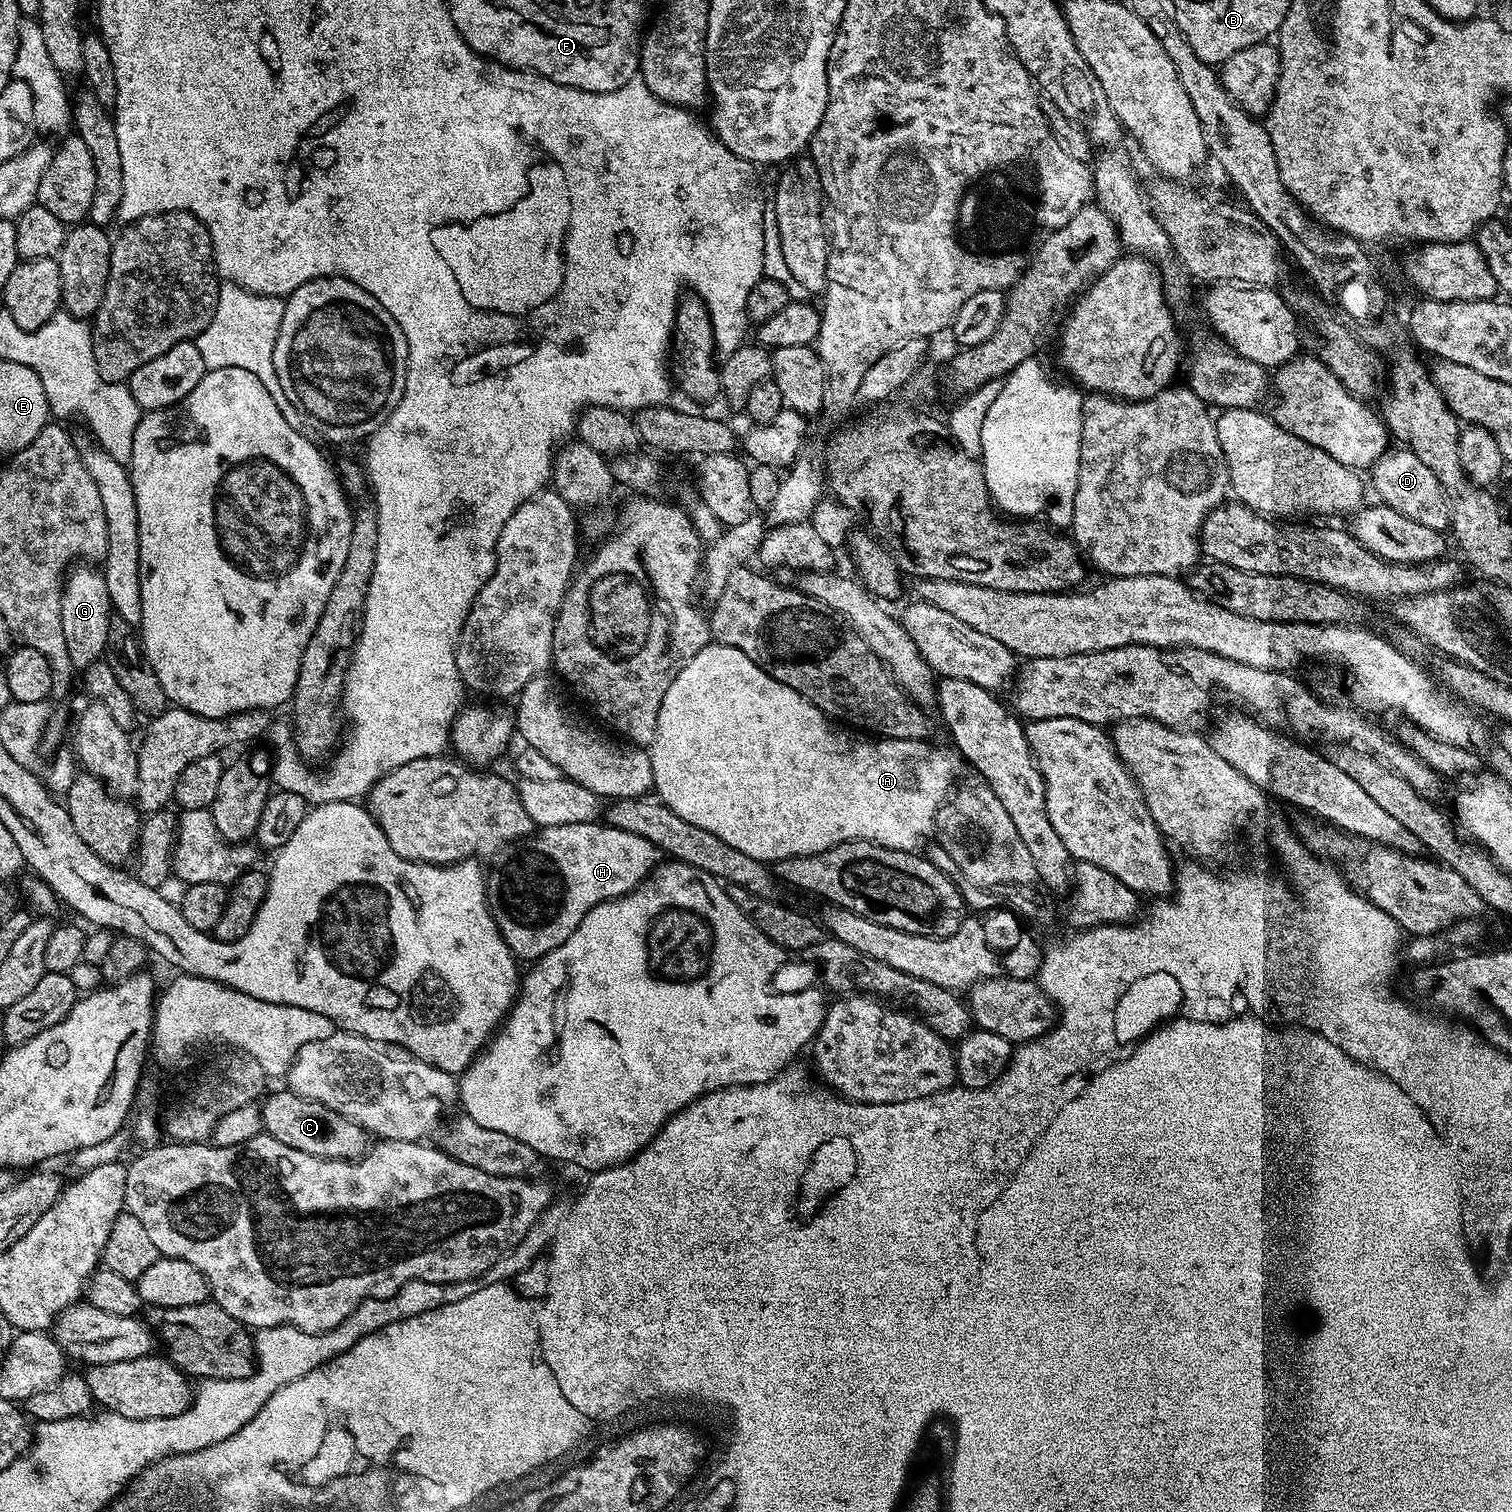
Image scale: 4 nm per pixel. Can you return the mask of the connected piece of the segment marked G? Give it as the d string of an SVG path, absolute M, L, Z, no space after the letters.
M92 566L80 567L84 568L73 567L63 581L60 613L62 614L62 638L66 638L66 654L70 654L72 667L76 670L87 670L103 657L106 630L110 628L110 618L114 613L102 572Z

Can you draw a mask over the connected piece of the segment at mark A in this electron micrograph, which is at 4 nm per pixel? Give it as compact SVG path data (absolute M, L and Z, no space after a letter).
M710 642L702 650L698 650L698 654L694 654L694 658L690 658L690 662L686 662L686 666L674 678L674 682L670 682L670 690L666 690L666 698L662 698L662 706L660 707L660 713L658 714L656 741L650 745L654 792L660 803L665 804L670 810L674 810L674 814L678 814L678 818L686 818L686 822L694 822L694 826L702 826L702 830L710 830L710 834L718 834L718 838L722 838L722 842L734 846L734 850L742 850L742 854L750 854L750 858L754 858L755 860L775 862L778 860L785 860L791 856L809 856L815 852L826 850L835 844L841 844L844 840L865 840L871 844L886 846L890 850L916 852L917 849L919 849L919 844L922 843L921 845L923 845L925 843L924 835L926 835L927 832L929 835L929 833L933 831L936 811L939 810L941 804L944 803L946 797L949 795L950 789L953 787L952 779L956 776L956 764L952 761L953 753L949 751L947 747L945 747L946 749L935 748L934 745L928 744L929 741L927 739L886 740L883 738L864 738L868 740L852 740L851 734L853 735L851 731L845 730L843 727L829 722L824 713L818 710L818 706L814 706L805 698L805 696L798 694L798 690L790 690L790 686L786 686L782 682L770 678L770 674L766 674L766 670L762 670L754 662L750 662L750 658L746 658L746 654L742 654L742 650L738 650L734 646L726 646L725 644Z

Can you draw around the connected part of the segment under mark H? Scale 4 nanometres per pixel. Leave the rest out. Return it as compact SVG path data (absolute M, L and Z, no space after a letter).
M607 822L542 828L533 831L531 836L526 836L522 840L515 840L513 844L508 844L505 848L501 848L499 852L495 853L494 859L491 861L491 863L493 862L492 869L489 867L486 872L488 908L492 911L492 917L502 934L502 938L506 942L506 946L511 950L517 961L524 962L524 960L528 960L527 962L535 962L541 956L550 954L550 950L562 946L562 942L566 942L566 938L570 938L570 934L574 934L574 930L582 922L582 918L586 918L586 914L590 914L590 910L594 910L594 906L598 906L603 900L617 900L620 896L624 896L626 893L635 890L658 867L661 860L662 853L659 848L654 846L654 842L650 842L646 838L638 838L626 830L613 828Z

